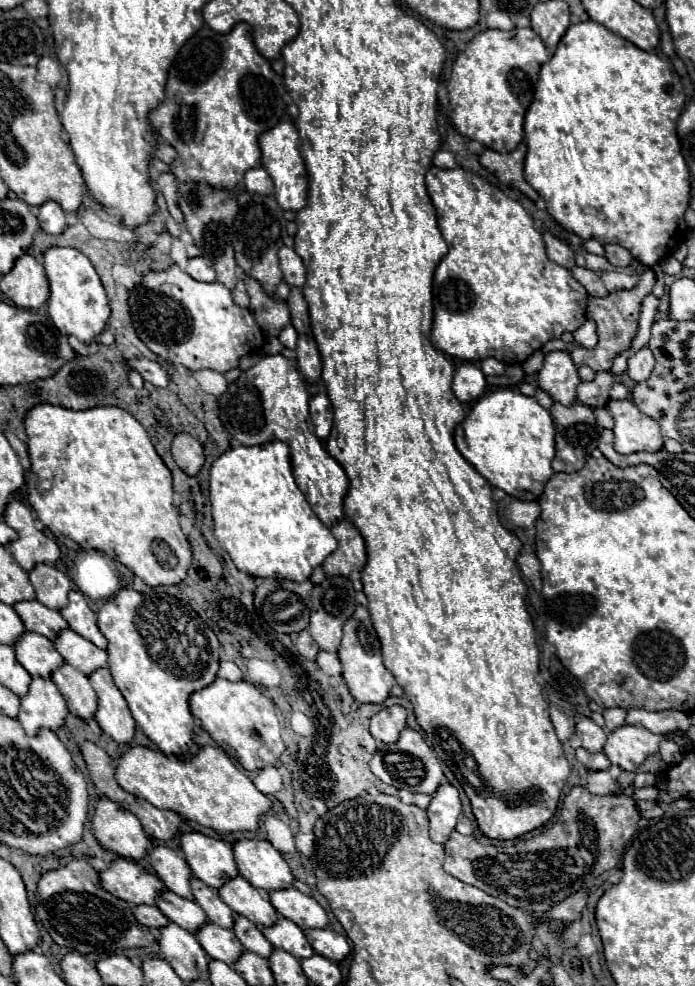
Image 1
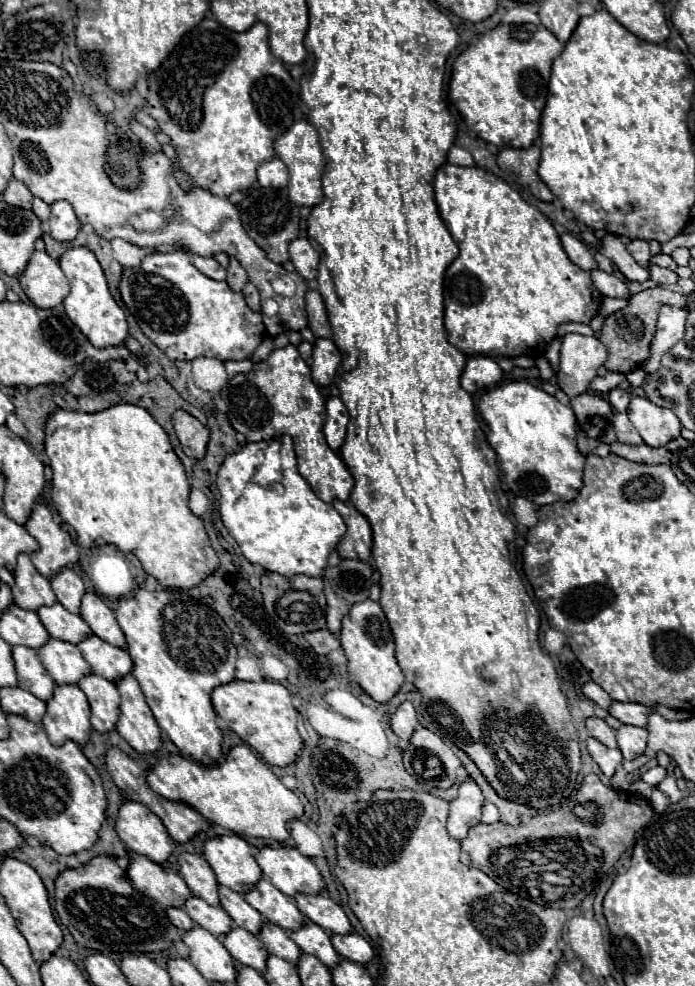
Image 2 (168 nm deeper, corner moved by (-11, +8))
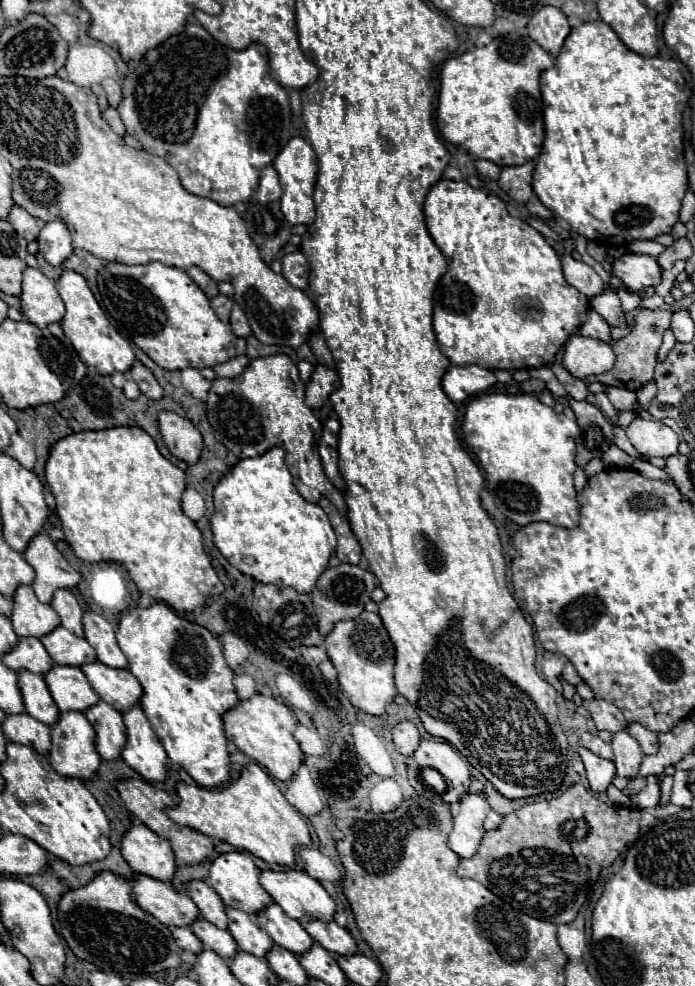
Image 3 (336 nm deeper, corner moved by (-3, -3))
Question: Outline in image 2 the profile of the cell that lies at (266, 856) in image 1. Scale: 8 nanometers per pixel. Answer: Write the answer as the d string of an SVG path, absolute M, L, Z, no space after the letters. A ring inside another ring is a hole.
M265 846L257 852L257 864L263 876L269 878L285 896L295 894L319 894L325 890L325 882L317 866L297 848L273 848Z

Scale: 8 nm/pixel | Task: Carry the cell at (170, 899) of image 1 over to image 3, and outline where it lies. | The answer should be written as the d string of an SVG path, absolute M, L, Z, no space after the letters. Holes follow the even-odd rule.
M197 919L191 925L191 931L199 937L205 949L215 951L223 959L231 959L237 953L237 943L227 929L219 929L205 919Z

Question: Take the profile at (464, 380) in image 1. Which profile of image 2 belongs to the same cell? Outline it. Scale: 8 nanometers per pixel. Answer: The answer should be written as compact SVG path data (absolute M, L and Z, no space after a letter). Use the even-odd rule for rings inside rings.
M473 356L467 360L465 370L461 374L461 388L467 392L479 392L497 384L503 376L499 364L489 356Z

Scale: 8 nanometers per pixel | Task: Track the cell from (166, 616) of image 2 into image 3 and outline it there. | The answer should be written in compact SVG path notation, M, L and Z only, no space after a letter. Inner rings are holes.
M153 603L153 605L147 607L147 609L133 607L133 609L121 613L119 627L117 627L117 643L119 643L123 655L125 655L127 661L129 661L129 671L139 679L139 683L141 683L141 687L143 687L143 695L141 695L141 699L139 699L139 705L141 705L141 709L145 711L145 715L147 715L147 719L149 719L149 723L151 723L151 729L153 729L153 731L157 733L157 737L161 739L161 743L163 743L165 753L169 755L169 759L171 759L173 763L181 765L181 767L193 777L193 781L195 781L197 785L201 785L201 787L217 787L217 785L225 783L225 781L229 779L229 753L227 753L227 747L225 747L227 737L225 737L225 731L223 731L221 715L223 715L225 711L229 711L231 707L235 707L235 705L239 703L239 697L237 697L235 687L233 687L233 675L235 675L235 673L229 669L229 665L227 665L225 659L223 659L219 639L217 639L209 629L205 629L205 627L201 627L201 625L197 625L197 623L191 623L191 621L187 621L185 617L179 617L169 605L165 605L165 603Z

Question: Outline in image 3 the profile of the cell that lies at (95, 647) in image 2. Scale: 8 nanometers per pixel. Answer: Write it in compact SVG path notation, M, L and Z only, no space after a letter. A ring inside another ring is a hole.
M101 661L85 663L81 665L81 669L99 699L115 705L115 709L125 711L139 703L143 689L139 681L129 673L129 669L113 669L103 665Z

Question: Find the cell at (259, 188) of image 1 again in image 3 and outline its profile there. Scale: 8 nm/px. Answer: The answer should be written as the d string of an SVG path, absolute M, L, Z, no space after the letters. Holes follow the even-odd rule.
M267 167L259 177L259 189L255 193L255 199L259 203L271 203L271 201L279 201L279 197L281 197L279 175L275 173L273 167Z

